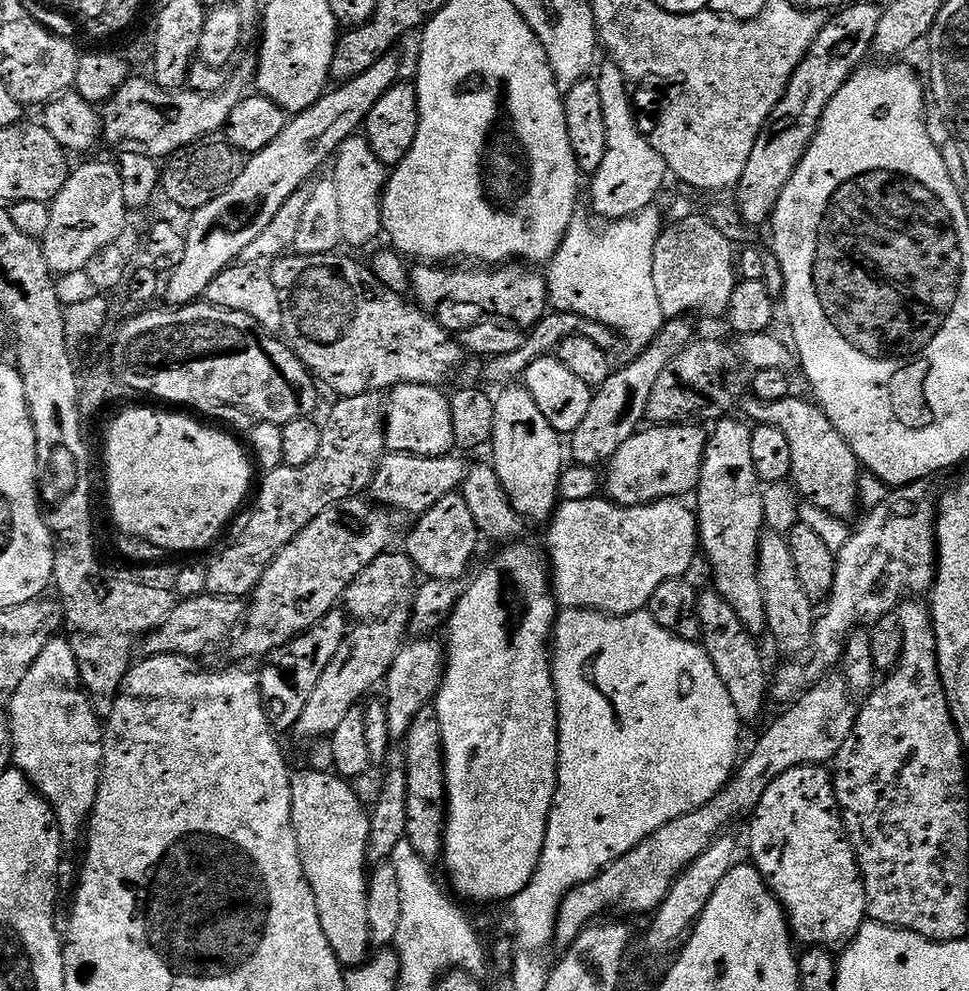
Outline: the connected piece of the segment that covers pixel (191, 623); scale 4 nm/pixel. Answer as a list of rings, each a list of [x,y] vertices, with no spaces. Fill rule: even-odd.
[[[203,594],[181,599],[172,609],[170,615],[164,619],[164,623],[139,641],[139,655],[144,658],[149,656],[187,656],[195,658],[195,656],[202,655],[211,644],[222,643],[232,631],[233,635],[245,615],[246,604],[240,598]]]

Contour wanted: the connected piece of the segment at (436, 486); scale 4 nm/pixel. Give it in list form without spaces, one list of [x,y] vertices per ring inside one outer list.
[[[388,454],[378,464],[376,473],[373,476],[370,487],[371,499],[377,505],[383,506],[385,509],[393,510],[397,508],[400,512],[416,512],[415,514],[423,514],[429,512],[439,500],[453,495],[463,485],[466,475],[466,464],[456,457],[456,454],[443,456],[413,456],[407,454]]]

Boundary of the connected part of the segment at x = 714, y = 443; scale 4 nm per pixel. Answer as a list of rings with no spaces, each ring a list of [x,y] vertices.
[[[743,419],[740,420],[724,420],[716,429],[711,429],[708,444],[704,448],[700,483],[694,493],[694,511],[698,521],[699,547],[703,555],[704,552],[708,555],[716,571],[712,576],[716,583],[713,584],[715,591],[732,607],[749,635],[760,638],[766,632],[764,595],[756,573],[760,533],[766,528],[762,481],[752,461],[752,428]]]

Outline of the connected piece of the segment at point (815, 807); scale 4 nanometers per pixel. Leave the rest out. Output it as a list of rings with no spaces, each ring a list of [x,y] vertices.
[[[802,765],[800,768],[786,770],[762,795],[750,821],[752,825],[748,828],[748,848],[752,851],[751,863],[760,871],[760,877],[784,908],[791,935],[799,943],[801,940],[804,946],[819,946],[824,950],[839,949],[851,942],[866,923],[868,899],[856,854],[846,839],[844,821],[836,803],[836,789],[829,769]]]

